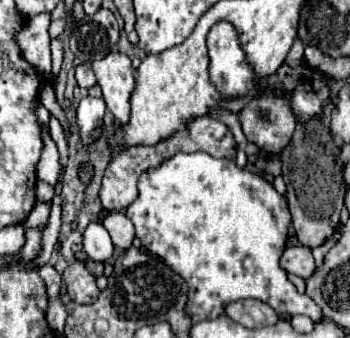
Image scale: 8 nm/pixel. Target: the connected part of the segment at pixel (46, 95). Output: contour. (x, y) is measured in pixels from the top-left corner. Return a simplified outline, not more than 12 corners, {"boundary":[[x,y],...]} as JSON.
{"boundary":[[51,81],[43,83],[39,95],[45,107],[55,119],[59,119],[63,131],[67,129],[67,115],[55,99]]}

